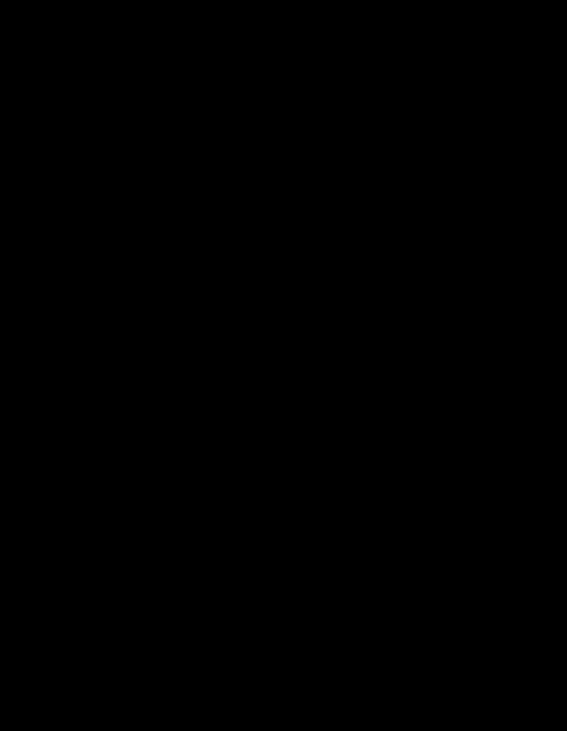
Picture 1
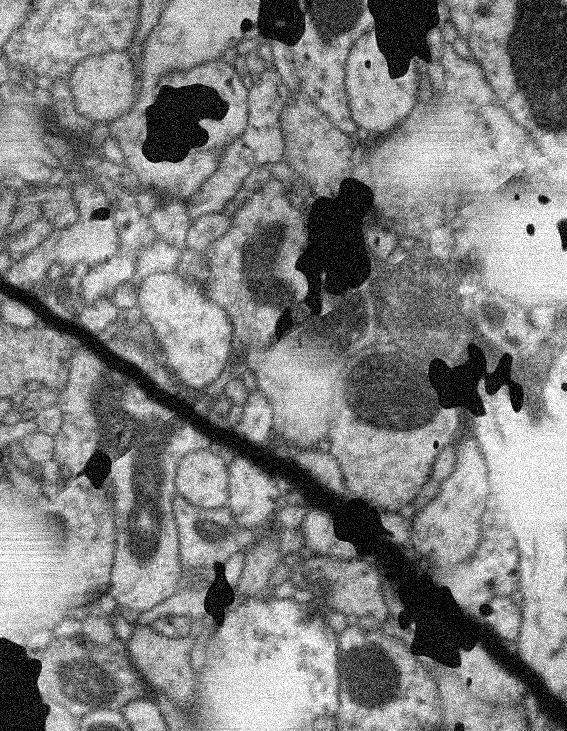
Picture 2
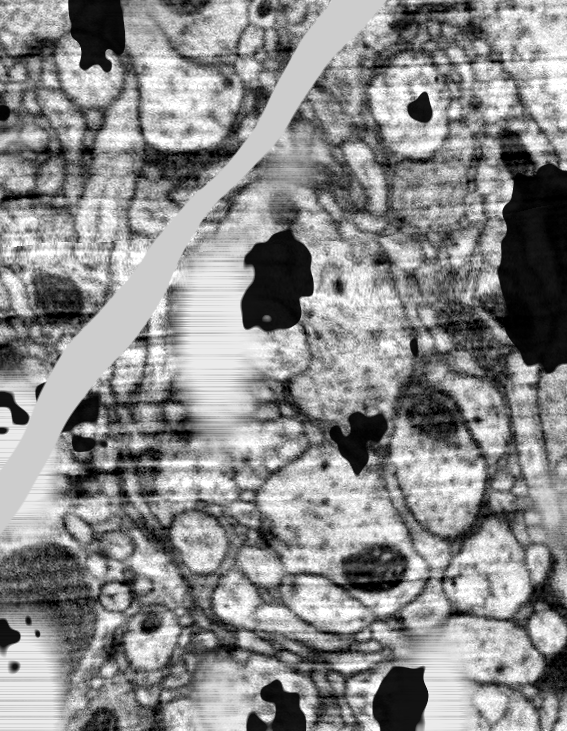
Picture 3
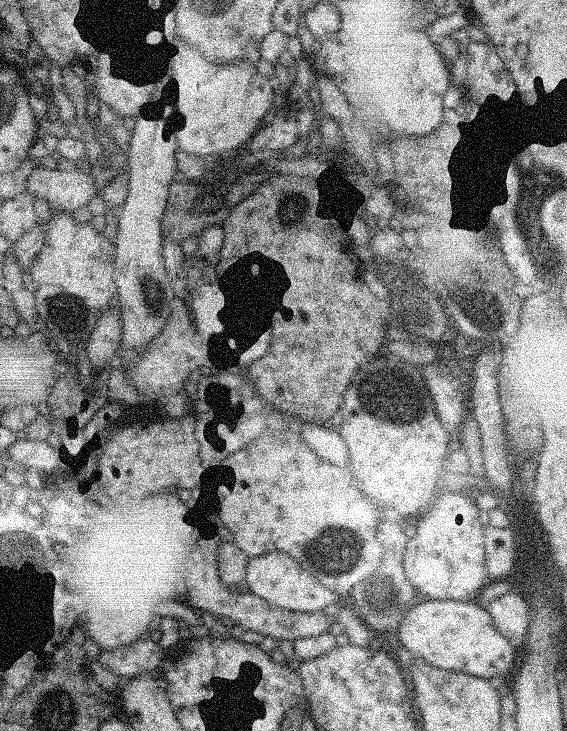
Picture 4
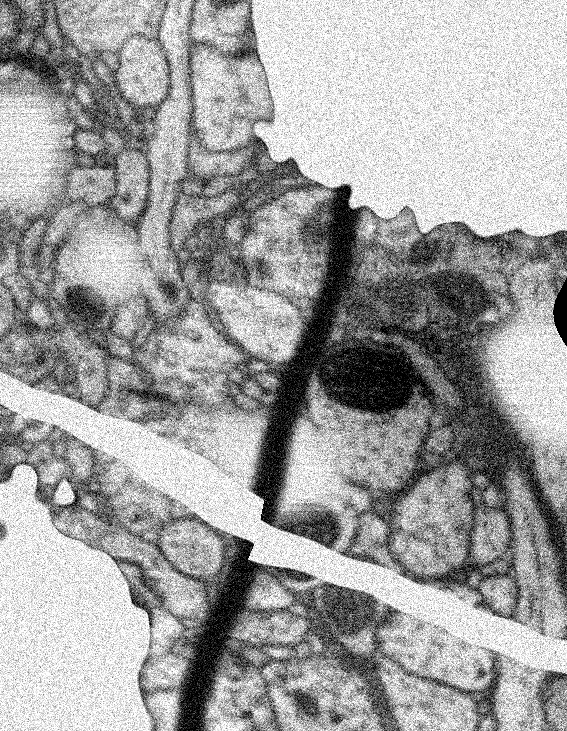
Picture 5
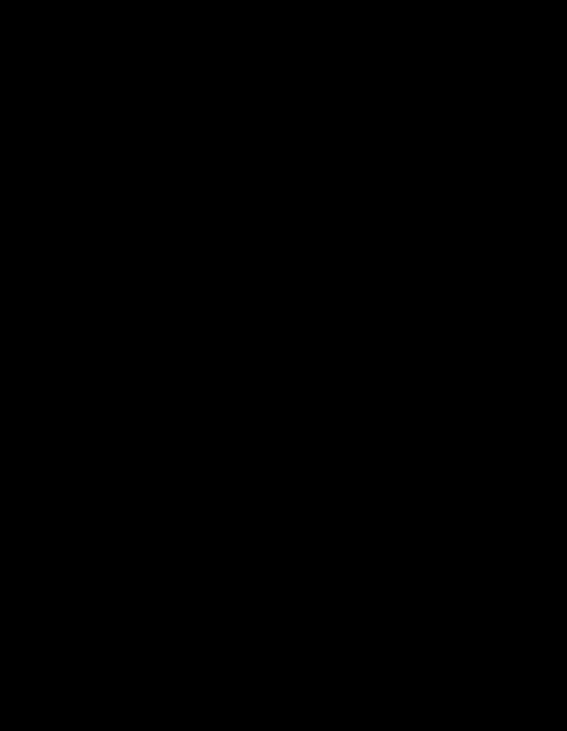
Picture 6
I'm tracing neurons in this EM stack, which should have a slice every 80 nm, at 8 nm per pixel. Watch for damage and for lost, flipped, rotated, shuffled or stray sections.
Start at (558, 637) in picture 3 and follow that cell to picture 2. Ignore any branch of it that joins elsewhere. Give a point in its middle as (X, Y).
(502, 613)

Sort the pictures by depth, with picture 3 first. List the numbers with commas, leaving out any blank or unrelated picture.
3, 4, 5, 2

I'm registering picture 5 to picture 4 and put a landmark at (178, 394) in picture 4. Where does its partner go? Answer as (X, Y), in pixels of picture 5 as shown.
(211, 387)

